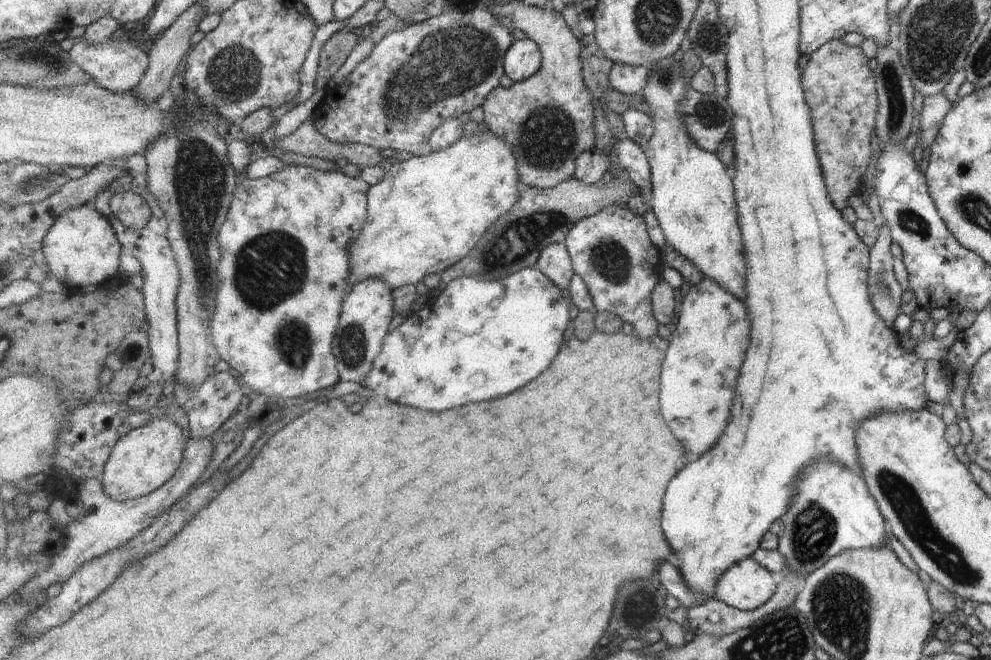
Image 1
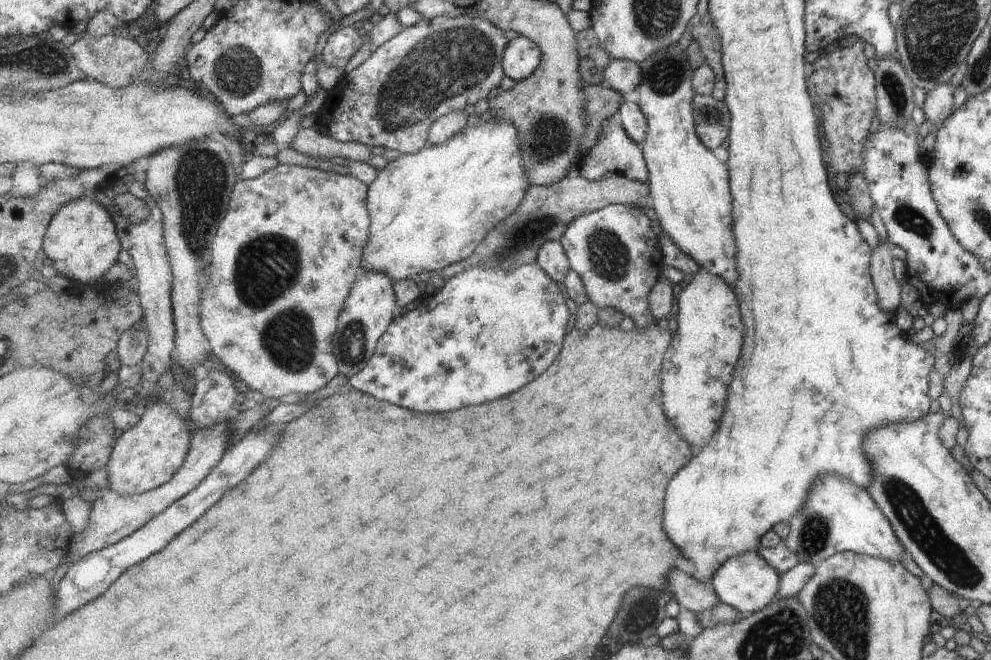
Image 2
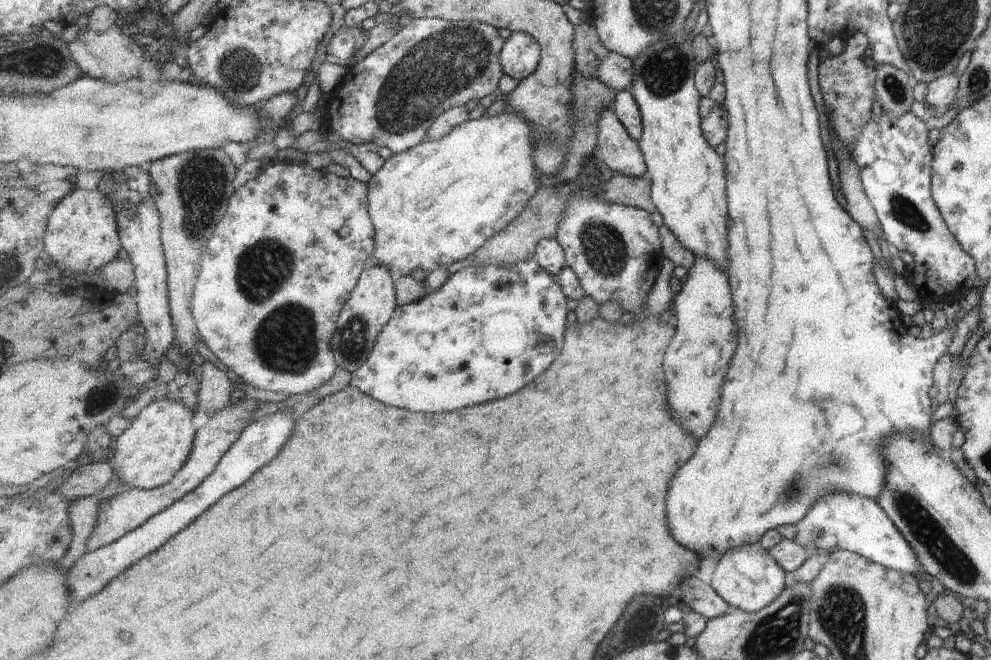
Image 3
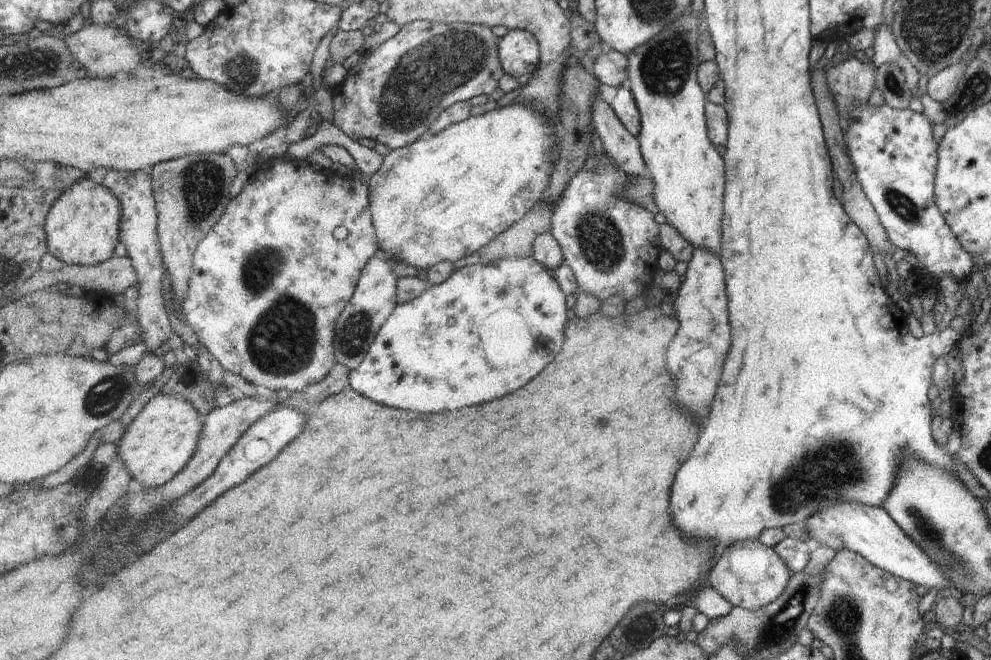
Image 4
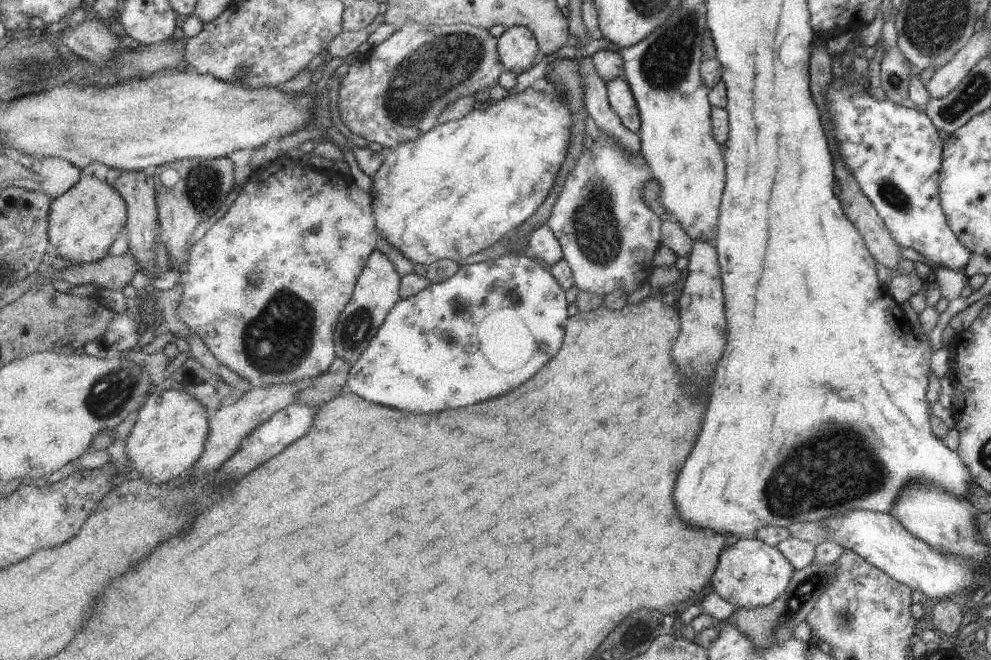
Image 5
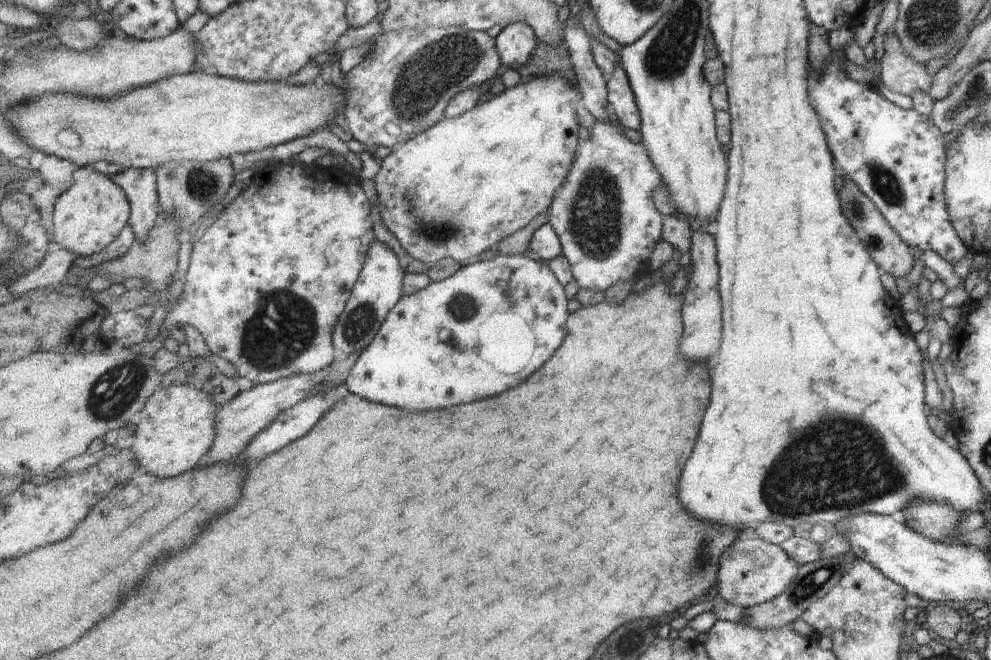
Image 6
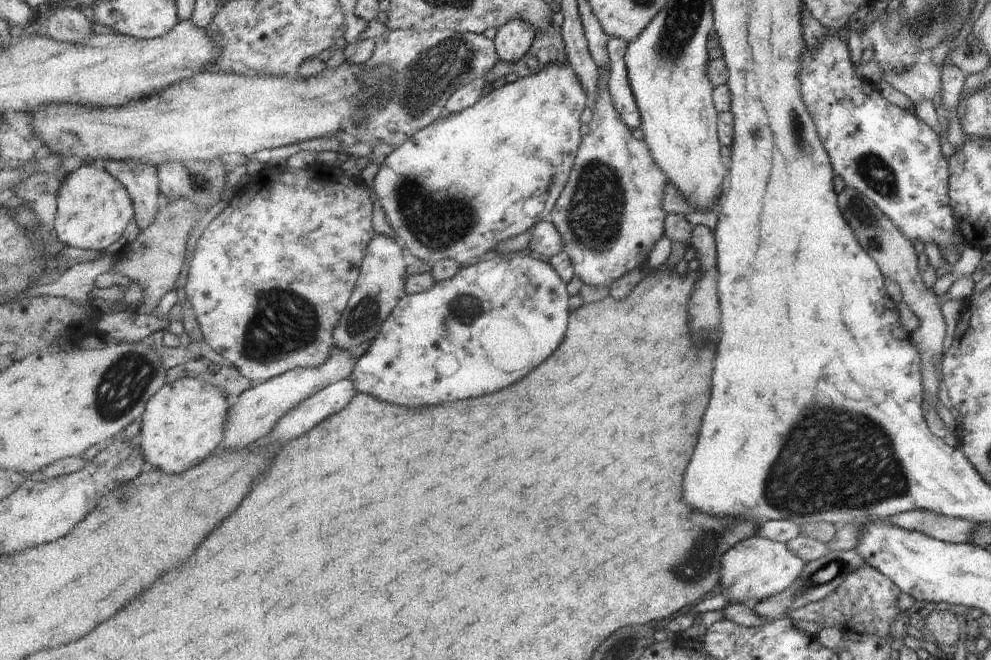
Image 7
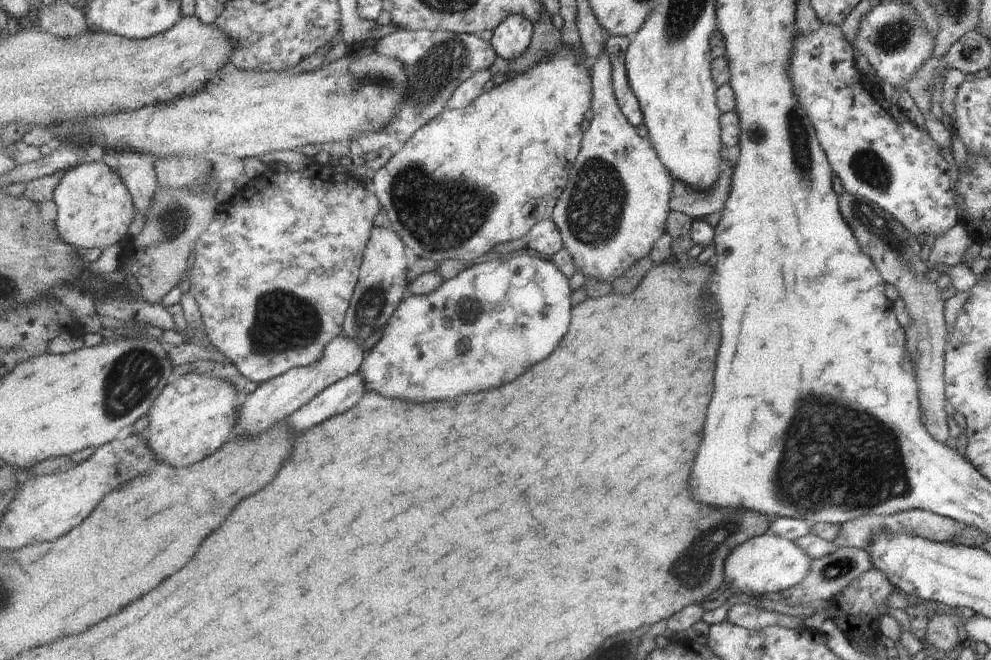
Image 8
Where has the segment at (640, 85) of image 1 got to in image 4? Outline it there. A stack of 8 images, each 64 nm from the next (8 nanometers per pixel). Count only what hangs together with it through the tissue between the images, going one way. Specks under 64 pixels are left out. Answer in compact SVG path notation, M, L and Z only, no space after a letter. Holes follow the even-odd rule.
M619 51L603 52L597 56L593 73L602 84L619 88L629 83L629 58Z

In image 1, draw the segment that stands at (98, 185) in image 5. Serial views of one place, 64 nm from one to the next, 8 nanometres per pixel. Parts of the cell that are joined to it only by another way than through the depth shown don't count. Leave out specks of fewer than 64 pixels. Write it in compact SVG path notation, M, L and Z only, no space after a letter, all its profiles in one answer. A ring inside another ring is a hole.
M86 204L72 207L57 219L44 238L41 250L46 258L46 267L60 280L60 284L67 289L89 289L99 287L107 278L119 274L119 256L124 249L109 218L95 210L93 204Z

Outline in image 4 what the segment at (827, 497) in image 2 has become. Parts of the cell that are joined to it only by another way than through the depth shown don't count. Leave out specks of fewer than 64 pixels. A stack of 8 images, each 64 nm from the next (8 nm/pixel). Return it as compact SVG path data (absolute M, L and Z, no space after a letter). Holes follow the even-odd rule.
M832 502L825 510L813 512L805 523L807 530L807 542L812 546L847 550L862 556L871 566L876 566L893 576L903 578L911 582L913 586L923 586L927 590L941 592L943 588L951 585L947 576L943 576L941 568L929 562L927 554L913 544L903 530L889 518L889 515L882 508L873 508L859 502Z

